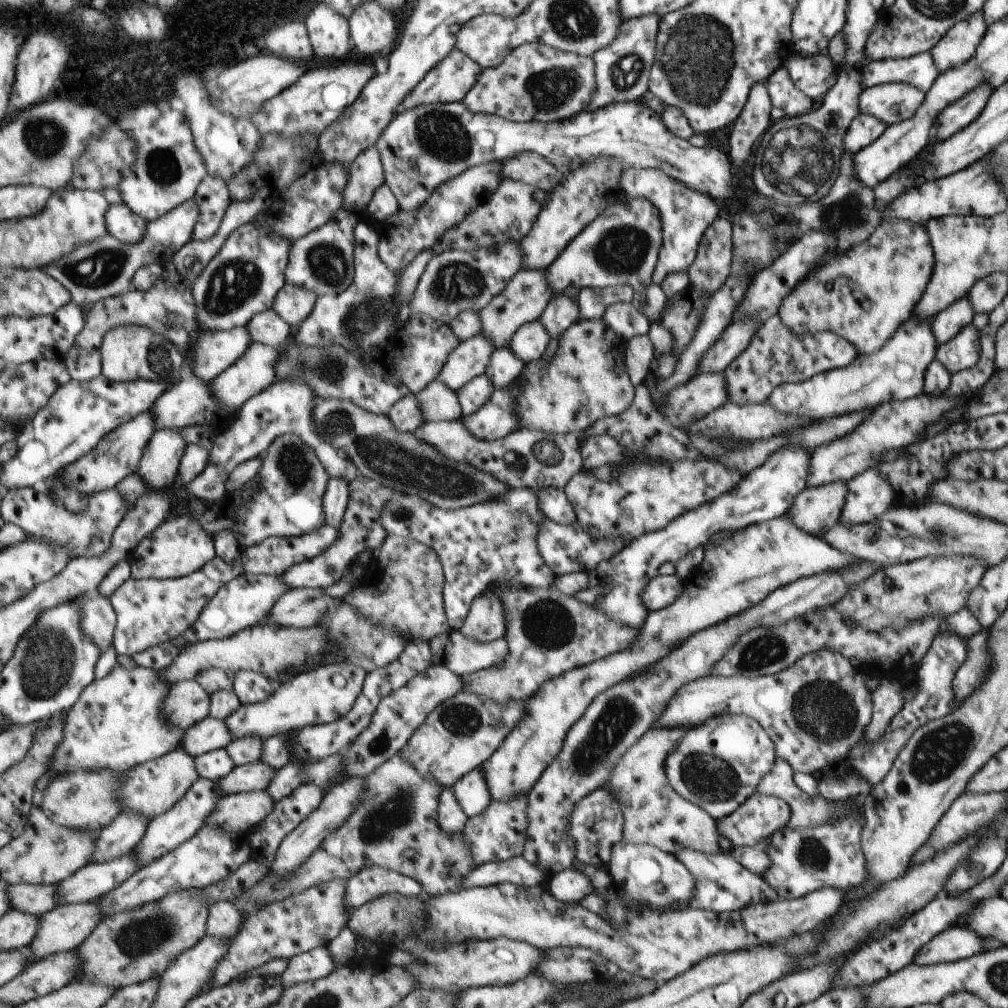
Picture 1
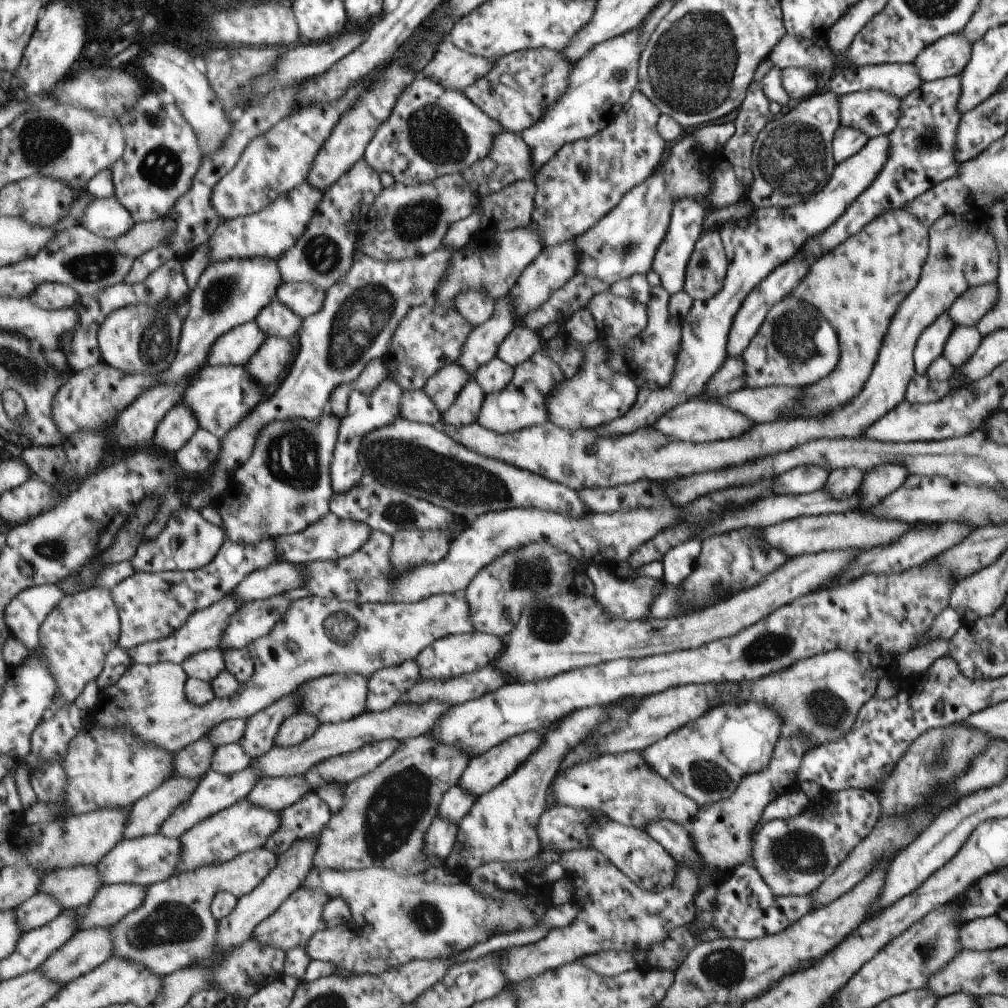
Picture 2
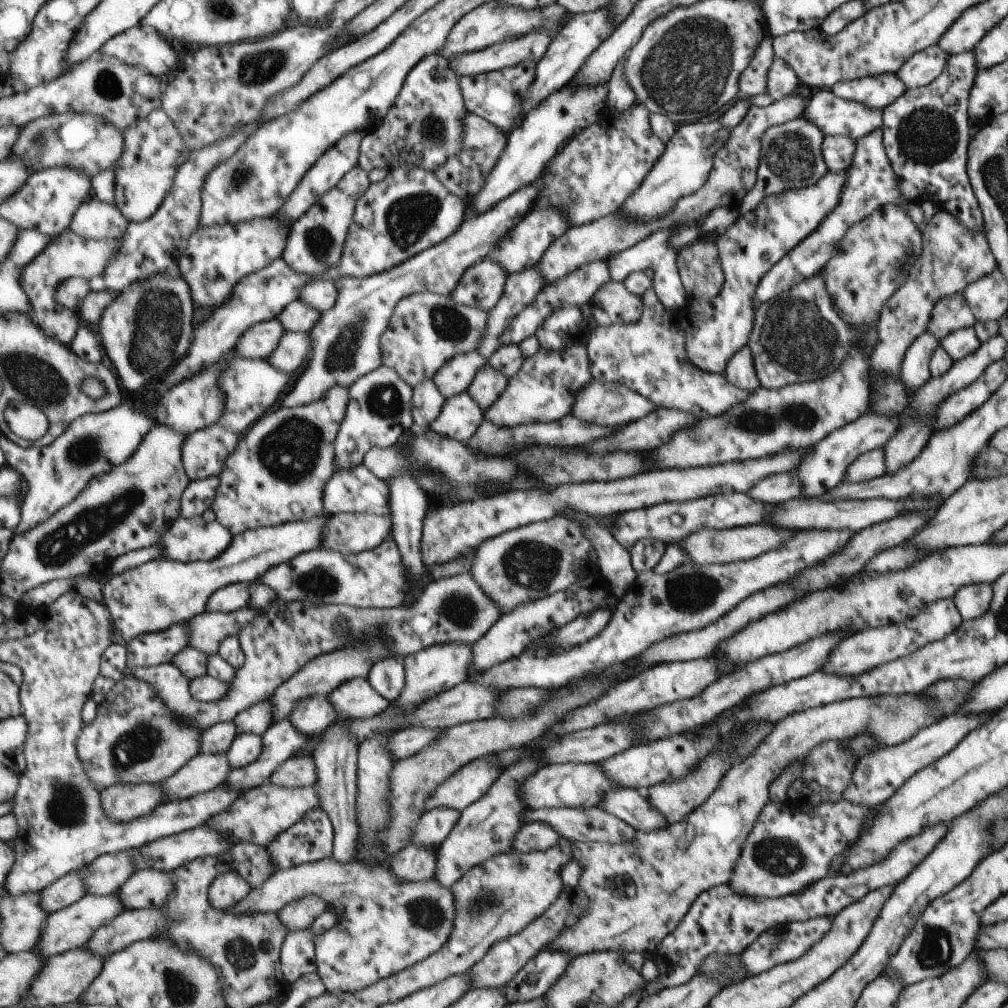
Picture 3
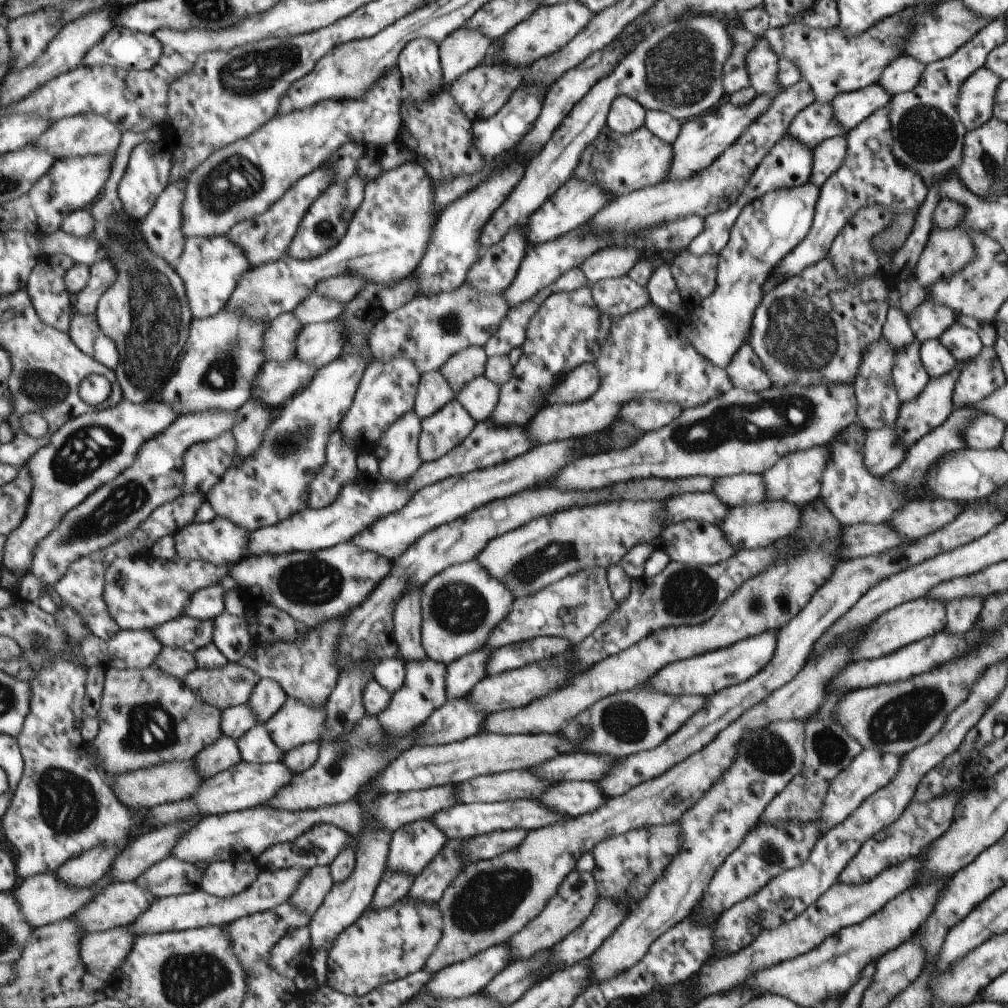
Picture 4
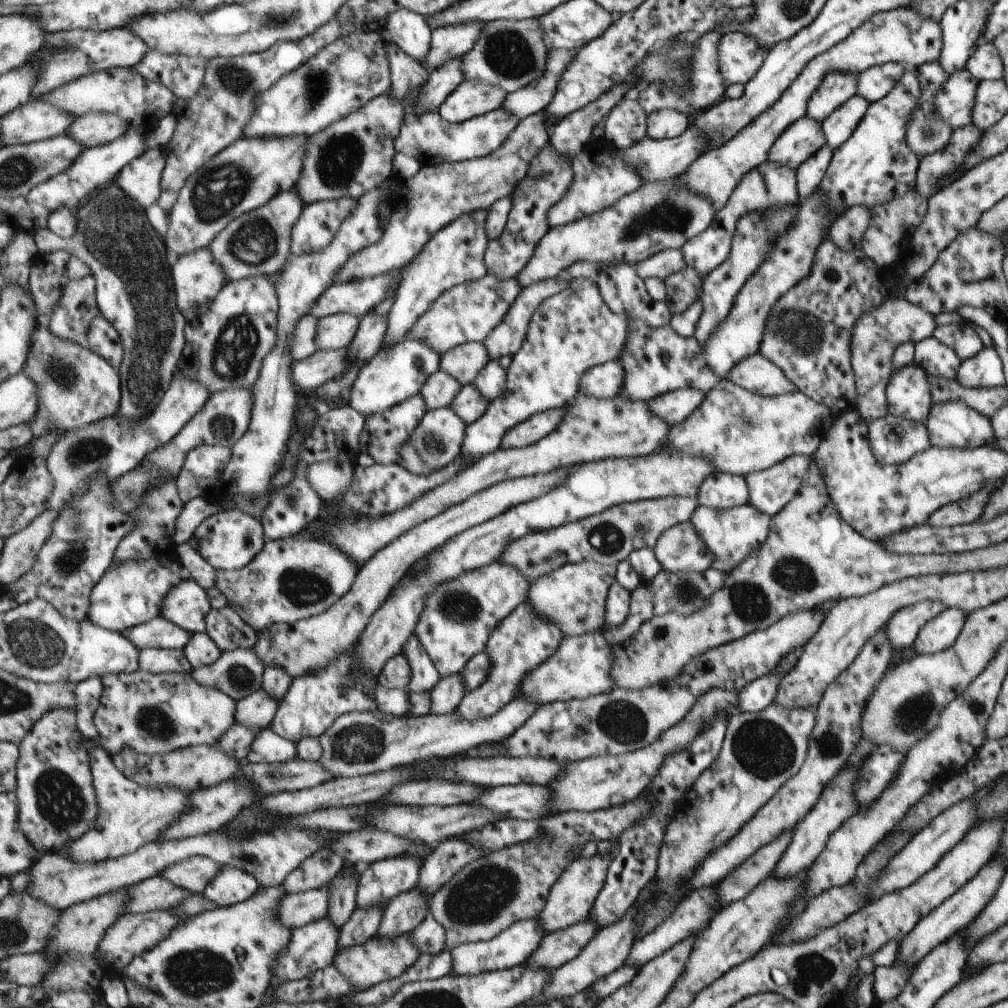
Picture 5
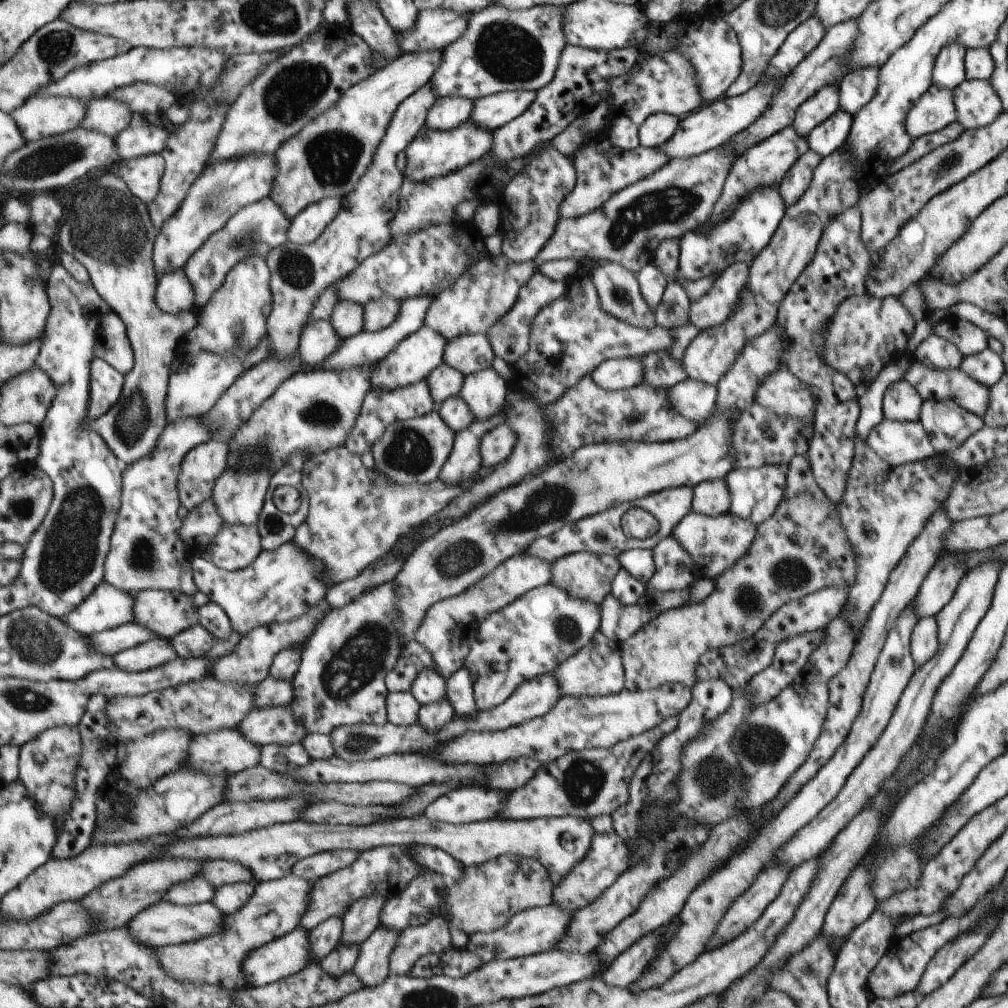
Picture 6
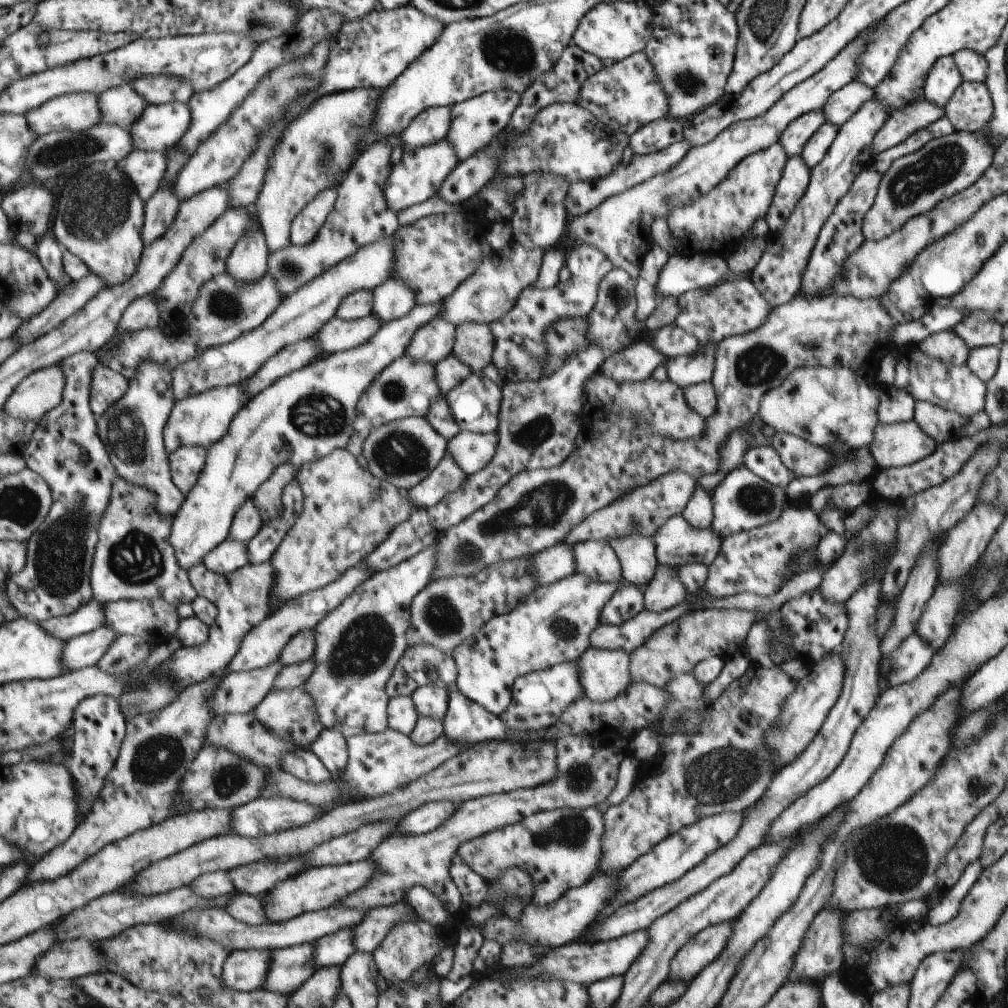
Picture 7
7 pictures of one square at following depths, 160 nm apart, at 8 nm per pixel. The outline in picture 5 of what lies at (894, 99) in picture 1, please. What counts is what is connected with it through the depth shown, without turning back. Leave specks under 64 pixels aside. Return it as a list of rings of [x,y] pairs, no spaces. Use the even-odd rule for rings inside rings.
[[[804,115],[777,136],[765,161],[795,170],[824,145],[820,123]]]

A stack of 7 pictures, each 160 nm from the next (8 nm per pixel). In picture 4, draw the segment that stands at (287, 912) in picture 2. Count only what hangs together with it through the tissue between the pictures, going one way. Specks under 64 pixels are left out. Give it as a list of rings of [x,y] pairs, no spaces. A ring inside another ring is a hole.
[[[331,865],[315,866],[307,871],[307,876],[301,880],[297,892],[293,892],[289,898],[289,903],[301,908],[312,918],[331,893],[334,884]]]

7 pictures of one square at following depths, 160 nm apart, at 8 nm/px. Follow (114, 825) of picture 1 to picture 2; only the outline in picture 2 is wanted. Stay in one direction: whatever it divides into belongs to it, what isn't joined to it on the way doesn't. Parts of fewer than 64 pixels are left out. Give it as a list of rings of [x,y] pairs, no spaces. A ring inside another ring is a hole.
[[[173,776],[139,800],[129,814],[123,832],[124,839],[134,840],[160,833],[163,824],[173,816],[173,812],[176,812],[181,804],[191,800],[199,781],[185,776]]]

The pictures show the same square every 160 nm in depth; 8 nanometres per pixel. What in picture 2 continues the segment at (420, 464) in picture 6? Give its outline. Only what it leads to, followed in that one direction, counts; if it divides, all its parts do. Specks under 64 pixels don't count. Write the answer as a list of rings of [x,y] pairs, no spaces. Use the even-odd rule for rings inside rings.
[[[469,377],[469,382],[460,390],[452,406],[444,412],[441,422],[454,427],[463,426],[476,420],[484,392],[481,387]]]

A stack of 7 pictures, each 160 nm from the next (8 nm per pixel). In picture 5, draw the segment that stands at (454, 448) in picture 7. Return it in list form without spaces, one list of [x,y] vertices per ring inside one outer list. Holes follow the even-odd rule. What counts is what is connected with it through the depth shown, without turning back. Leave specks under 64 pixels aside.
[[[553,408],[532,415],[505,432],[501,438],[500,448],[507,450],[513,446],[517,448],[529,446],[539,438],[547,436],[551,430],[555,430],[561,424],[561,418],[563,418],[563,408]]]

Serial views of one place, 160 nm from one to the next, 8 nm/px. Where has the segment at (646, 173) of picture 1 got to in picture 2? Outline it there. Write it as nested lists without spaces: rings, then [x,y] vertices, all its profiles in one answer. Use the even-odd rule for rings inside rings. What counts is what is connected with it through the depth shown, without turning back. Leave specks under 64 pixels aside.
[[[679,198],[679,200],[673,200],[673,208],[671,210],[671,216],[669,218],[669,224],[663,240],[659,242],[657,250],[653,260],[651,260],[651,270],[659,277],[660,286],[669,294],[672,298],[674,294],[681,292],[683,288],[685,266],[687,266],[687,260],[691,252],[693,252],[693,246],[699,239],[703,230],[703,220],[705,220],[706,213],[703,210],[703,206],[699,202],[695,202],[693,198]]]

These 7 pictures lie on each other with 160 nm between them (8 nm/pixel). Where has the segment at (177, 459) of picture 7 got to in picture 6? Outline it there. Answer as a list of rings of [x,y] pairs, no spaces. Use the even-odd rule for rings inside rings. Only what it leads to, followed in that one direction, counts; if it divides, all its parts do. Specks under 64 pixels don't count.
[[[209,441],[193,448],[181,464],[177,488],[180,500],[189,511],[214,495],[217,480],[228,470],[229,445]]]

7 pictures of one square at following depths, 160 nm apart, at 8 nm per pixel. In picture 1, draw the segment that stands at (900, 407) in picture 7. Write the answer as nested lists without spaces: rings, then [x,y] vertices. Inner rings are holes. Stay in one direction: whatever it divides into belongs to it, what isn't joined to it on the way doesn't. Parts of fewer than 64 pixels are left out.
[[[967,295],[959,297],[948,307],[940,310],[932,318],[932,333],[936,340],[936,346],[953,338],[956,332],[971,323],[973,314],[974,310]]]

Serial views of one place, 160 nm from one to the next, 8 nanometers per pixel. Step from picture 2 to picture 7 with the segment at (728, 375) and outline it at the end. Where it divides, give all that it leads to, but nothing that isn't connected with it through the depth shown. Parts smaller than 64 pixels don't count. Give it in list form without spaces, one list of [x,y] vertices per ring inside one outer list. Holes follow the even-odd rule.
[[[797,367],[793,369],[776,387],[771,387],[758,404],[757,416],[775,432],[789,433],[809,444],[833,450],[835,443],[845,443],[849,450],[867,447],[873,428],[878,423],[876,417],[877,385],[870,378],[870,371],[857,372],[847,367]]]

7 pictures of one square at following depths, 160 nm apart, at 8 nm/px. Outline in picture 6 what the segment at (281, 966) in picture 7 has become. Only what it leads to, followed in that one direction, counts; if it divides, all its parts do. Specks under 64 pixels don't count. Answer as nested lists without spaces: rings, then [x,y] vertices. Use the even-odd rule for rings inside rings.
[[[333,916],[325,920],[320,927],[309,931],[309,942],[311,942],[311,965],[320,965],[329,954],[336,950],[343,936],[343,918]]]

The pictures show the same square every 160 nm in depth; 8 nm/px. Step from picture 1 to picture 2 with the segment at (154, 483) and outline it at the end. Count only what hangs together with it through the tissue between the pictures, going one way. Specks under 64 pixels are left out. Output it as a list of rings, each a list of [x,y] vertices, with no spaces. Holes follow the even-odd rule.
[[[185,406],[173,408],[165,419],[159,424],[153,446],[167,453],[179,453],[185,444],[200,430],[201,424],[195,414]]]

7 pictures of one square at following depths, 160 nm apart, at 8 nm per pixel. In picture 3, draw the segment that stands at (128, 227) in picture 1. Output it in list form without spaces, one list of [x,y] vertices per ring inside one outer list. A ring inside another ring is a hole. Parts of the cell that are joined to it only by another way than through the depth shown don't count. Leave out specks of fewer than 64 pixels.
[[[93,195],[77,209],[71,230],[88,239],[105,241],[105,238],[121,239],[130,223],[116,203],[103,202]]]

